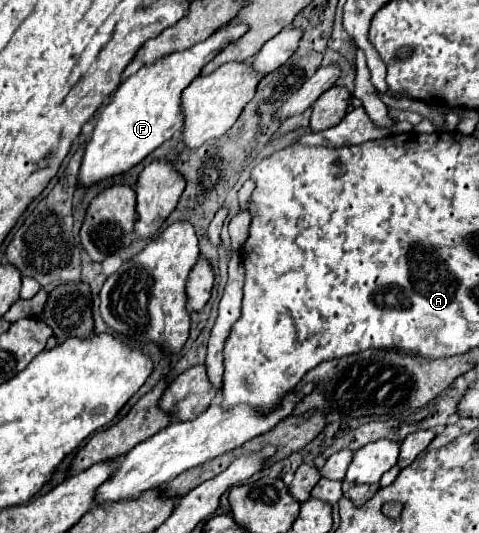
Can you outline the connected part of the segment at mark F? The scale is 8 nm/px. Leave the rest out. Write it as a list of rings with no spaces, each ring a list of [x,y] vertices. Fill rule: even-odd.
[[[227,24],[225,28],[213,32],[207,40],[173,54],[159,58],[153,64],[145,64],[131,78],[127,78],[113,94],[111,104],[105,106],[93,136],[85,148],[81,162],[81,184],[91,186],[103,178],[111,178],[139,164],[149,152],[169,140],[175,132],[183,128],[181,112],[181,92],[191,84],[193,78],[201,74],[201,68],[213,60],[227,44],[235,42],[247,32],[247,24]]]

